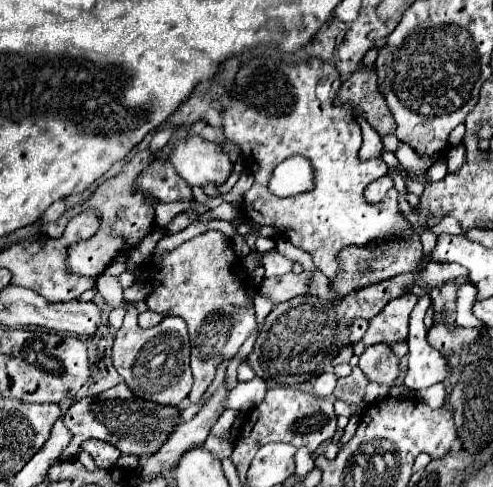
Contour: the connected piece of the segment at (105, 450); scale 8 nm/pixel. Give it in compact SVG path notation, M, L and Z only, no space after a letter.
M87 439L85 443L81 443L81 451L89 453L93 457L93 461L103 469L113 469L117 465L117 459L121 457L119 449L115 449L111 443L99 441L99 439Z

